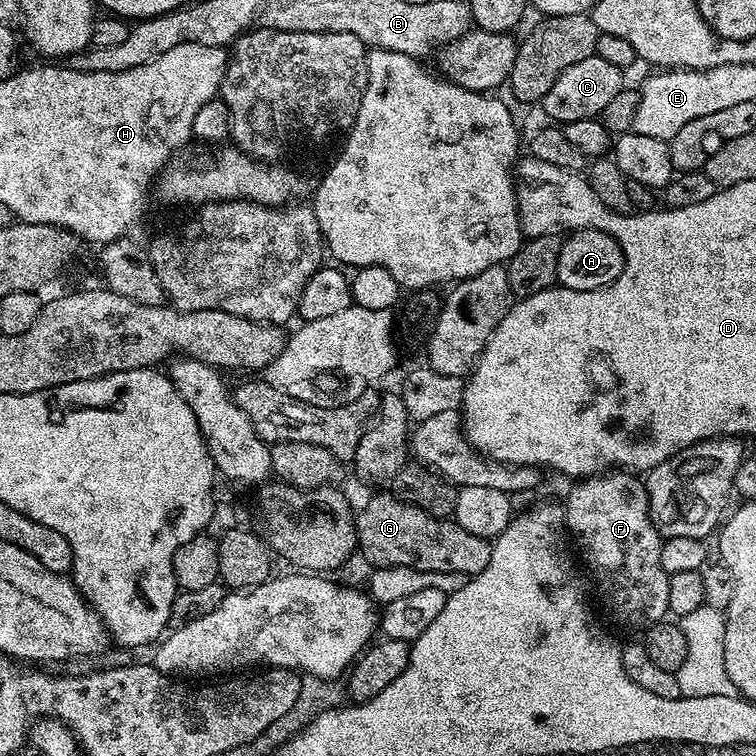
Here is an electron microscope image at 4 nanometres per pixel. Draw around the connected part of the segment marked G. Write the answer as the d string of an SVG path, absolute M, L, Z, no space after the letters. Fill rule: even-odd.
M388 492L370 497L364 509L361 512L359 509L354 516L359 555L364 555L372 568L416 568L419 572L449 572L466 578L486 570L492 553L487 539L475 537L451 519L431 516Z

